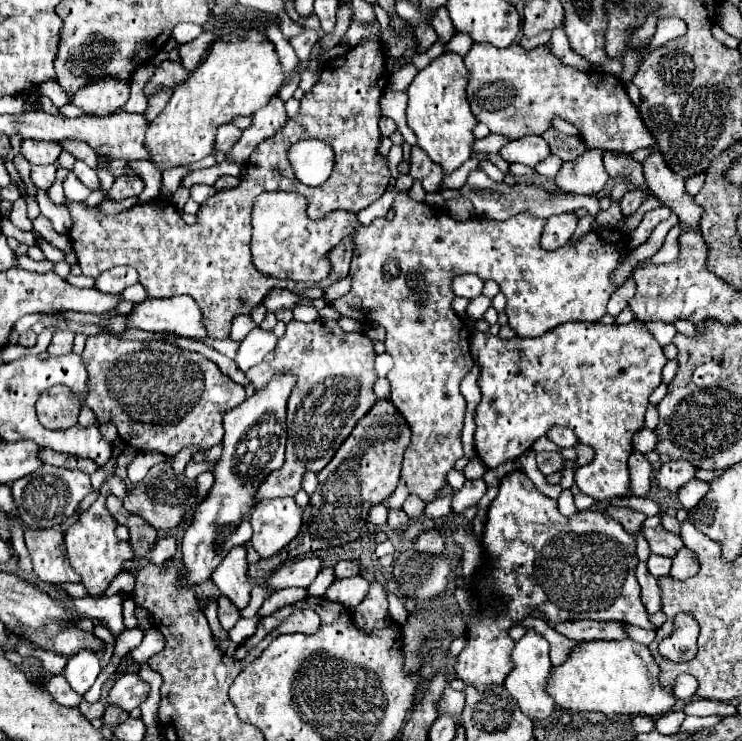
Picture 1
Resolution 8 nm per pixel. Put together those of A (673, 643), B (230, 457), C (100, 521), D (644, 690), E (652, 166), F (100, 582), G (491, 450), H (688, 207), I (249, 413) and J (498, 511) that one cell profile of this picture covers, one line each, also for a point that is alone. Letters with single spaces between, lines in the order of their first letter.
A
B I
C F
D
E H
G
J

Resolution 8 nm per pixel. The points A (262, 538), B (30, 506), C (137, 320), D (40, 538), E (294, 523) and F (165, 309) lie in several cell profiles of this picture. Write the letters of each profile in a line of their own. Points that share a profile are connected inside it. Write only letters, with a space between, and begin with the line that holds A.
A E
B
C F
D

